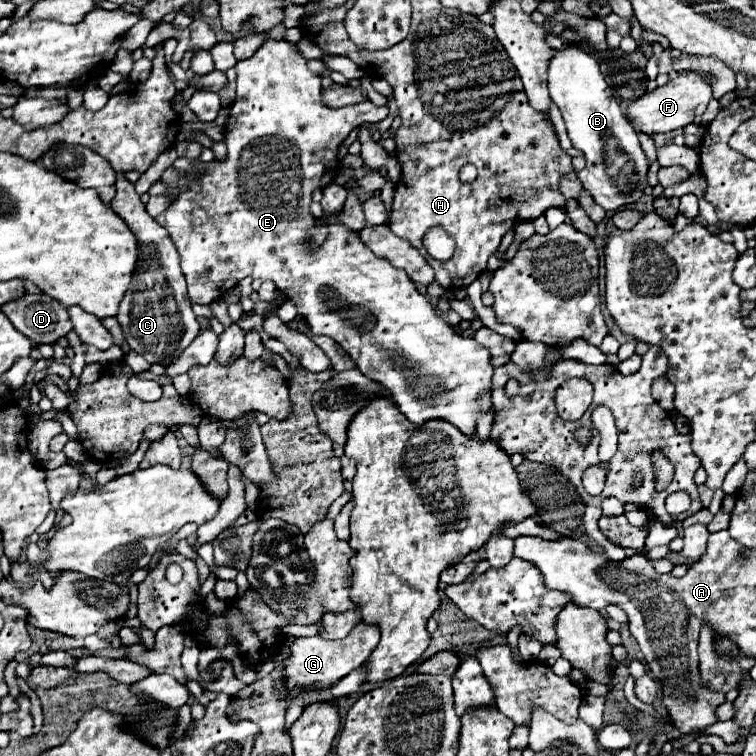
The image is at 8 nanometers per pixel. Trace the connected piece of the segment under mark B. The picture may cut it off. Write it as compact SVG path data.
M567 45L563 51L553 51L547 81L551 99L561 109L573 147L579 147L585 153L587 165L577 173L583 187L605 211L617 211L623 205L635 203L647 185L645 175L649 161L641 151L637 133L621 111L613 89L599 71L599 61L595 55L577 45Z

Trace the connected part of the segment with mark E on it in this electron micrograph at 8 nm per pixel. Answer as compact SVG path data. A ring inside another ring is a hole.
M267 39L253 57L237 61L235 71L237 99L231 103L231 113L225 125L227 157L211 163L195 159L193 171L179 171L179 193L155 219L169 231L169 237L179 251L189 299L207 305L213 299L219 299L217 291L235 287L247 275L261 281L269 279L297 307L299 317L309 323L315 335L333 337L349 353L361 373L379 381L393 395L393 401L411 423L421 425L439 417L467 435L475 433L477 415L491 411L489 391L493 367L489 351L477 345L471 337L461 337L451 325L439 319L427 297L415 289L415 283L407 273L369 251L355 231L345 225L329 225L329 235L321 245L315 245L309 237L309 233L319 227L309 211L311 193L333 181L333 171L337 171L339 165L339 145L361 123L377 123L385 119L387 107L377 107L371 101L341 109L327 107L321 95L321 77L307 69L307 59L297 51L297 45L285 39ZM425 379L429 379L429 393L415 393L417 383ZM431 385L449 391L447 397L453 395L455 399L435 399L437 393ZM481 393L483 399L477 403Z

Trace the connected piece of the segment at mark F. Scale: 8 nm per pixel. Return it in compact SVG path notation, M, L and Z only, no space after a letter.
M689 71L689 73L681 73L677 79L671 79L667 85L657 87L655 91L645 93L637 101L633 101L627 109L627 117L633 123L633 127L641 133L649 133L649 135L669 133L693 123L695 117L703 115L711 97L713 97L711 81L697 71Z

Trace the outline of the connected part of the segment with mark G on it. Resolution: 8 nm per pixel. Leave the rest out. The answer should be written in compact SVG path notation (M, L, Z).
M359 623L355 625L345 639L325 639L321 635L315 637L301 637L295 639L291 645L291 657L285 661L285 677L287 687L291 691L301 691L307 687L323 689L333 683L337 683L341 677L345 677L349 671L359 667L373 651L373 647L379 643L379 627Z

